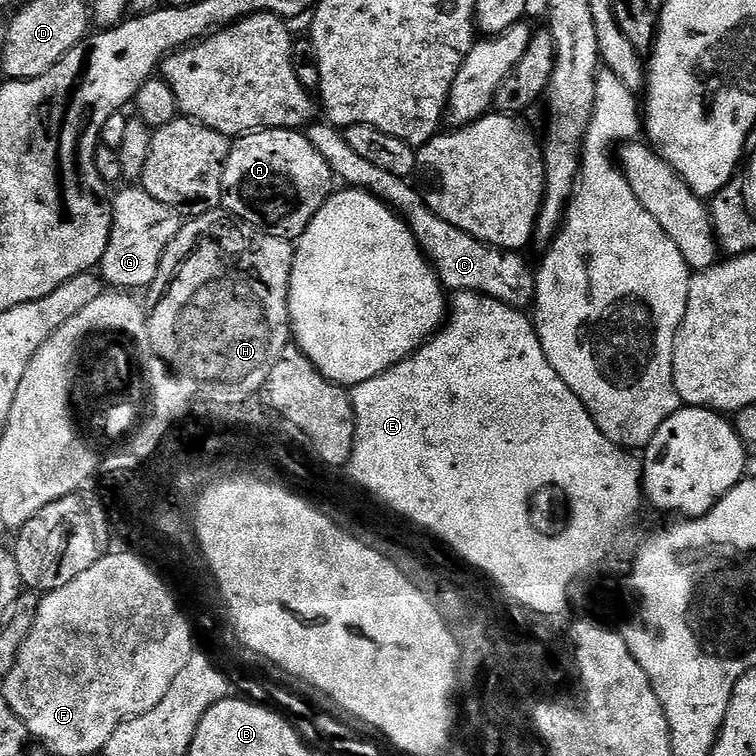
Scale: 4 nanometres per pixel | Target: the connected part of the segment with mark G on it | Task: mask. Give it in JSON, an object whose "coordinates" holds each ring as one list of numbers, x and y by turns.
{"coordinates":[[124,186,119,189,120,193,115,193,114,199,111,201,112,206,112,229,110,230,110,242,106,246,106,254,103,258,100,259,98,265,99,275,102,277,105,285,109,289,112,290,136,290,132,288,144,288,147,284,150,286,156,284,156,276,158,274,158,266,162,262,163,252,166,250,168,246,170,246,170,242,175,236,179,233,179,230,182,225,181,217,171,208,170,206,162,206,162,202,158,202,154,198,150,198,150,194,146,194,146,190,143,186]]}

